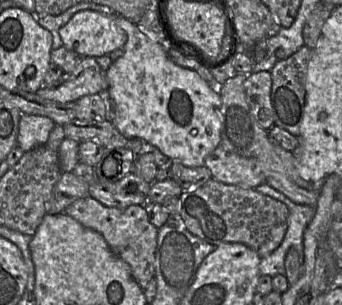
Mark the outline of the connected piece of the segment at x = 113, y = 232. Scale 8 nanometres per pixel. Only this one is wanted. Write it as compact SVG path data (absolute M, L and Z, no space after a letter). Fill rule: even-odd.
M89 195L73 202L63 213L77 220L84 227L99 232L111 250L130 267L134 280L142 289L154 279L158 228L150 222L145 205L108 207Z

